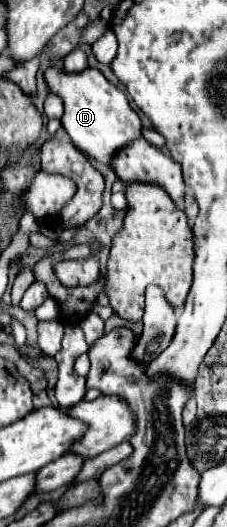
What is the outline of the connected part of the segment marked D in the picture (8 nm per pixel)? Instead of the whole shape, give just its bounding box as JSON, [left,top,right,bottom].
[46,67,142,167]

